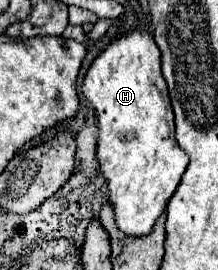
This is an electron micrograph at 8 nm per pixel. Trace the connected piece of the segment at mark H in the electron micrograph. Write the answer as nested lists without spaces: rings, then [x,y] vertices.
[[[138,28],[114,40],[92,62],[82,84],[82,94],[96,110],[98,118],[96,158],[100,162],[100,172],[108,184],[108,204],[114,212],[114,222],[126,236],[136,238],[148,236],[148,232],[152,232],[152,226],[156,224],[156,218],[160,218],[160,214],[166,210],[166,204],[172,198],[188,166],[188,156],[178,146],[174,136],[174,114],[164,76],[160,72],[160,50],[154,38],[146,30]]]

